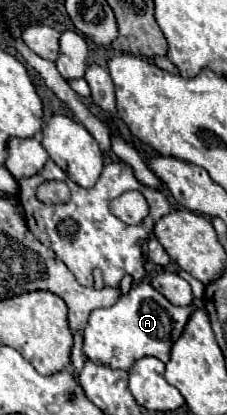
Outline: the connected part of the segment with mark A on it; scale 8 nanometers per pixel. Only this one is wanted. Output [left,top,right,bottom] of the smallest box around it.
[82,283,202,371]

